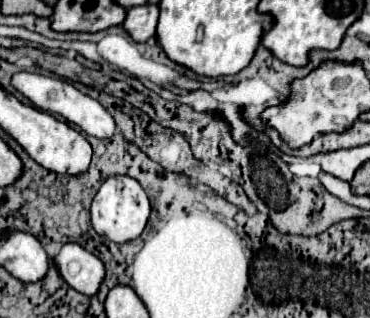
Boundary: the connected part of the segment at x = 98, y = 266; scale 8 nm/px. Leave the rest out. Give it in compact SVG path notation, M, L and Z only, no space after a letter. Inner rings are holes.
M63 244L53 262L61 278L77 292L93 296L99 290L99 284L105 276L105 266L95 254L87 252L79 244Z

